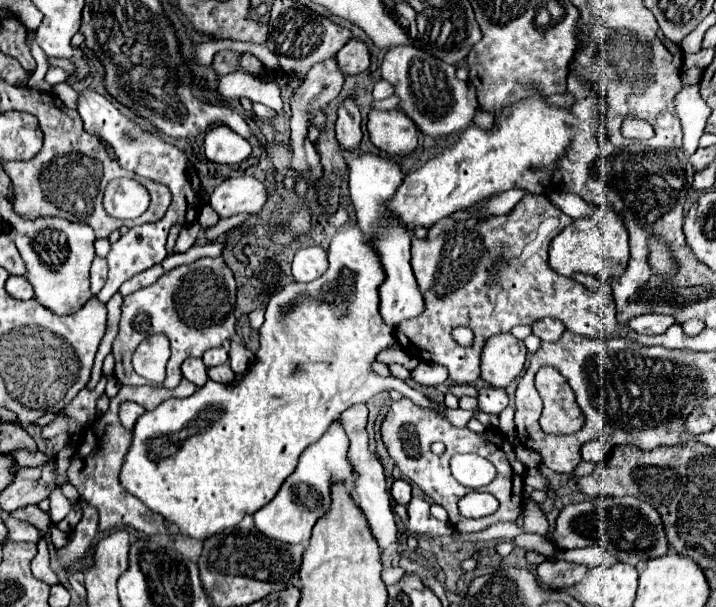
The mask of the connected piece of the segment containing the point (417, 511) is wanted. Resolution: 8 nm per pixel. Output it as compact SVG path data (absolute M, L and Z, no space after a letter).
M412 498L408 504L408 532L410 534L434 534L434 536L448 536L452 528L446 522L436 520L430 514L430 502L424 498Z

